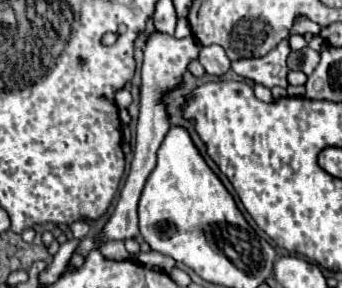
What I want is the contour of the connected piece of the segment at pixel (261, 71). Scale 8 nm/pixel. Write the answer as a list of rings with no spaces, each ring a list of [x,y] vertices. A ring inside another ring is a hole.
[[[282,41],[274,51],[270,51],[266,57],[260,59],[238,59],[232,63],[232,69],[246,77],[252,79],[254,83],[266,85],[266,87],[288,87],[286,75],[288,75],[288,55],[290,55],[290,47],[288,41]]]

